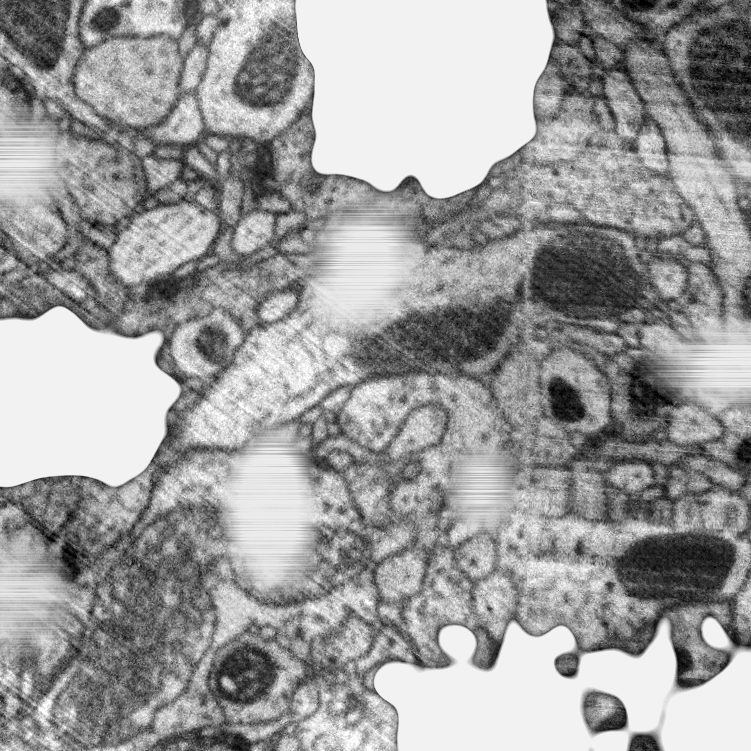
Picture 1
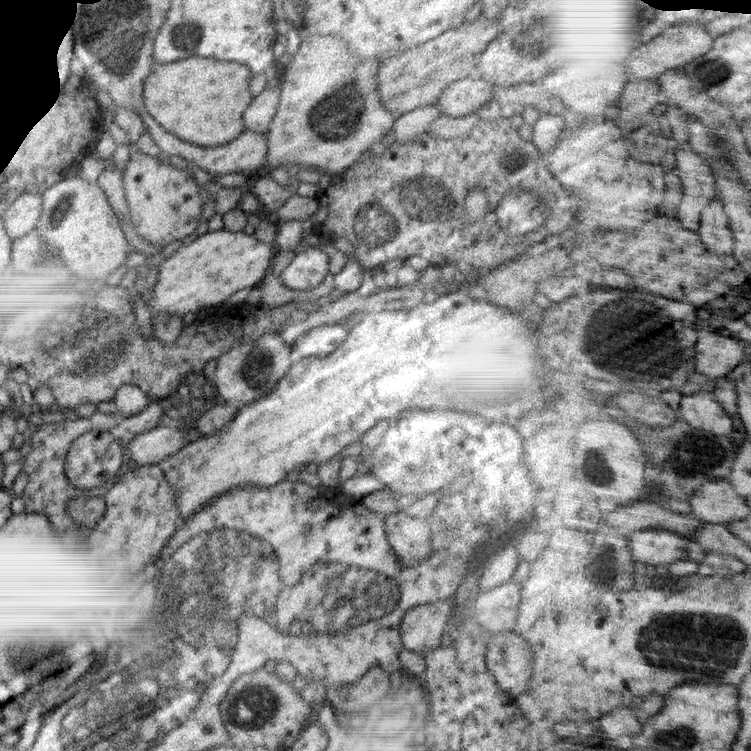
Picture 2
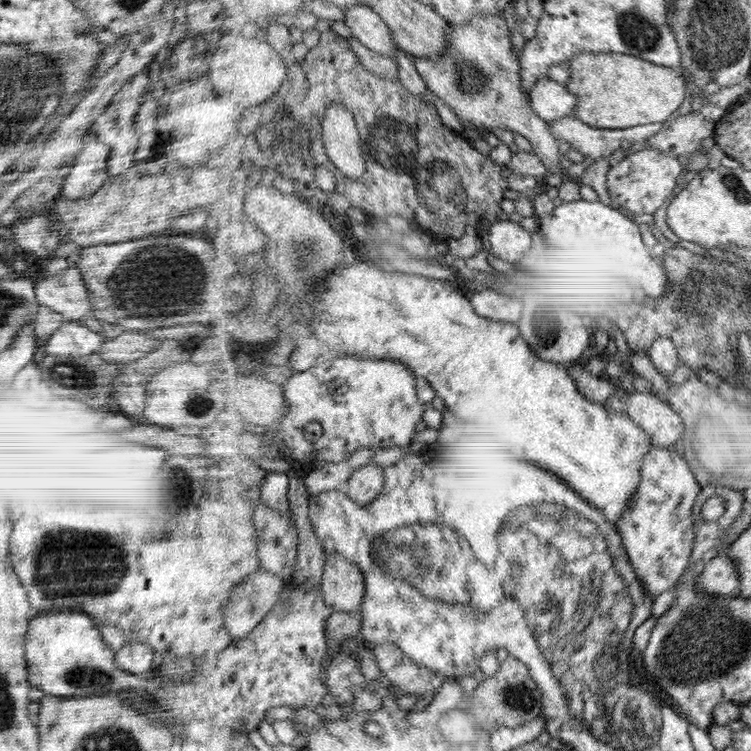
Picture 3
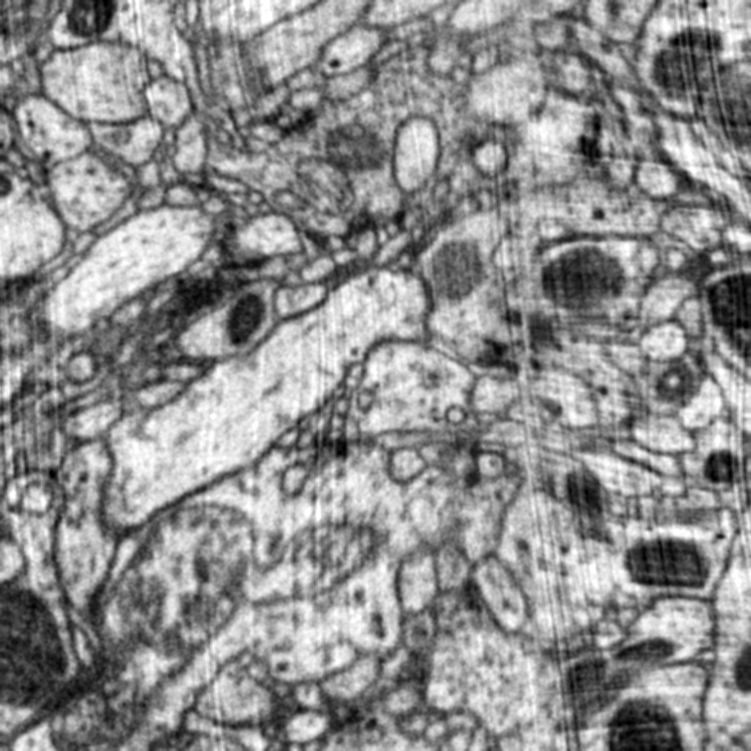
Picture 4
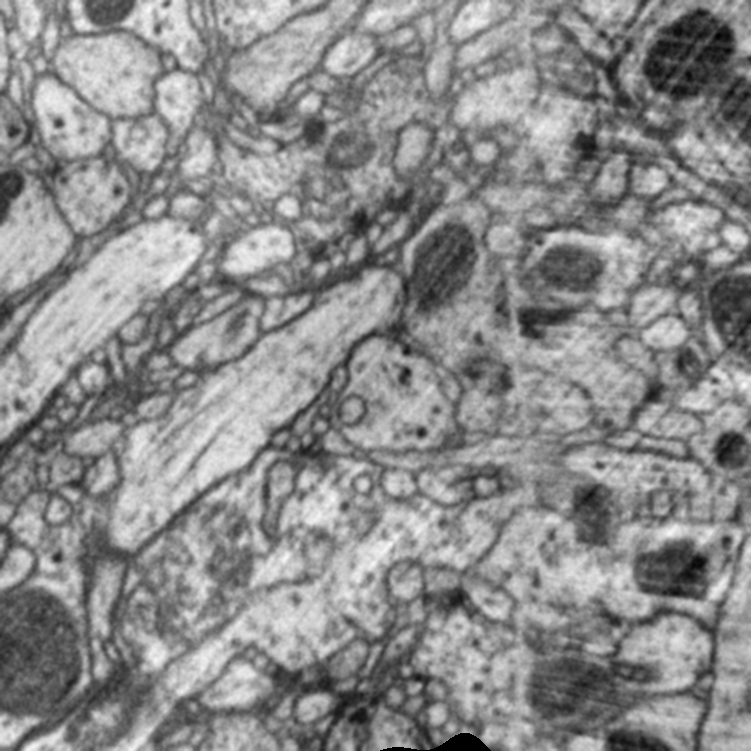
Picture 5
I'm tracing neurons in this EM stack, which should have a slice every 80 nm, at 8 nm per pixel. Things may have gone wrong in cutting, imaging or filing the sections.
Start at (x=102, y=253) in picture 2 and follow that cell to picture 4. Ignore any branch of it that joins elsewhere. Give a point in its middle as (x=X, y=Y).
(x=8, y=231)

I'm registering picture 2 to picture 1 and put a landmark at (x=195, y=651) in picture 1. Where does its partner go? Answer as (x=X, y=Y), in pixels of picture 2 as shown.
(x=209, y=676)

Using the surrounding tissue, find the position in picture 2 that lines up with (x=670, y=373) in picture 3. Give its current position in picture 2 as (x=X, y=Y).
(x=128, y=409)

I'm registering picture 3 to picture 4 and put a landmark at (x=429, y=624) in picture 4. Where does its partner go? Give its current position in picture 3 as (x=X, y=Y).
(x=324, y=624)

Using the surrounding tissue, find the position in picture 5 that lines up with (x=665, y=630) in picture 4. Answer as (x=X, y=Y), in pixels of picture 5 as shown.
(x=665, y=652)

